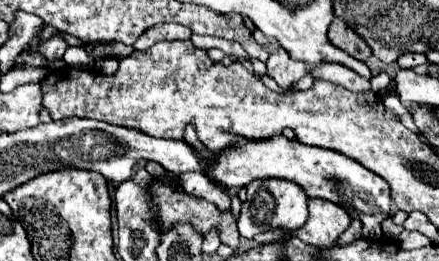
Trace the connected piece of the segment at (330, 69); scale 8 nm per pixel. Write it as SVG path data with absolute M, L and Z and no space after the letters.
M324 63L324 65L318 65L310 71L310 75L314 79L324 79L324 81L332 81L332 83L338 83L350 91L370 91L370 81L360 77L356 71L340 65L340 63Z

